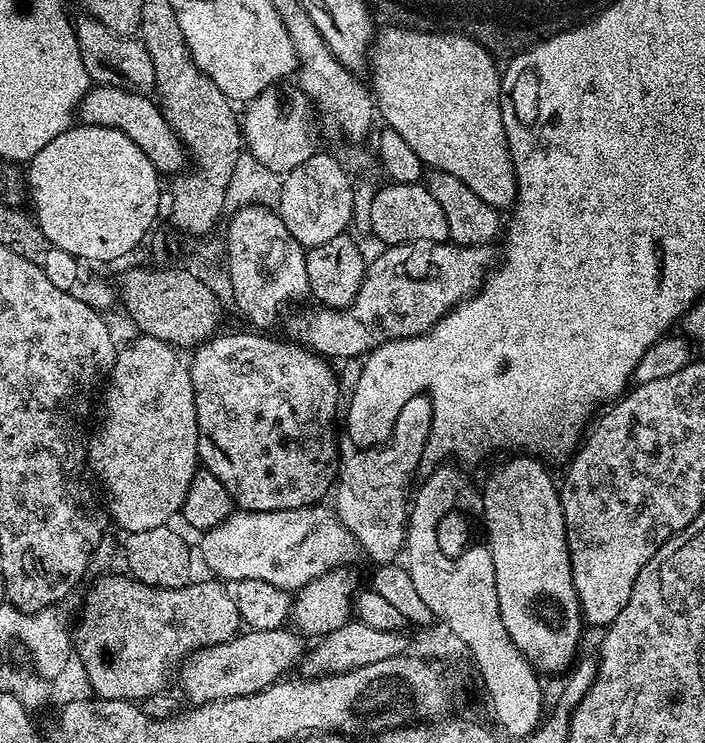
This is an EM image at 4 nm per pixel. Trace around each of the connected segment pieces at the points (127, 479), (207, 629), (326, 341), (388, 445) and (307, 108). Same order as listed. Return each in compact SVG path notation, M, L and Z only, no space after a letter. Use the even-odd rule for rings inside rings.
M143 334L137 335L137 340L132 340L128 345L121 347L116 353L116 361L112 367L112 375L106 381L106 391L104 396L104 421L100 424L100 429L96 432L96 437L87 441L88 450L88 467L91 475L104 483L104 488L108 491L108 504L106 500L106 508L116 519L116 524L120 528L124 528L125 533L137 532L138 530L154 530L155 528L165 527L169 523L168 520L173 515L179 513L180 507L184 505L186 498L186 490L190 490L190 482L194 478L194 474L198 471L198 442L200 441L200 431L198 430L198 422L196 421L196 407L194 406L194 386L192 379L188 373L189 365L180 361L181 353L172 345L162 342L153 336Z
M127 574L101 575L83 597L84 621L74 632L74 652L86 666L86 675L101 700L141 702L168 688L168 675L177 671L185 658L200 648L209 648L232 639L241 631L242 621L236 599L219 579L207 578L201 584L190 582L181 588L155 588L133 580Z
M425 240L385 247L384 253L367 265L364 281L350 306L293 307L283 317L283 335L317 356L336 360L363 357L380 344L420 336L429 332L449 310L480 291L485 276L498 260L492 250L488 246L464 248L461 244Z
M421 394L410 398L405 406L398 412L398 418L394 422L394 430L391 438L384 444L376 445L373 448L357 449L353 451L344 462L341 463L337 473L337 483L333 491L333 511L336 516L358 540L363 548L365 557L374 562L373 565L389 564L397 559L404 547L404 538L407 532L407 520L410 511L410 478L423 461L425 444L429 438L429 430L432 428L432 401L427 395Z
M272 85L268 90L264 91L260 96L256 96L247 108L249 108L245 114L241 115L241 136L244 139L245 149L252 153L254 158L268 170L278 173L281 176L285 176L292 169L296 169L306 162L307 158L313 156L318 150L318 144L316 144L316 132L314 130L314 122L311 118L313 109L309 103L303 102L294 107L290 113L285 115L282 112L280 102L278 100L279 87Z

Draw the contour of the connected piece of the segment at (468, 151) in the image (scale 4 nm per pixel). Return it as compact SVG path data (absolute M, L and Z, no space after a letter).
M395 26L396 28L384 28L375 33L372 50L370 53L370 73L372 72L372 82L370 81L370 91L374 97L374 108L384 119L383 123L387 127L398 130L398 134L402 134L403 140L414 150L414 154L418 154L418 158L429 169L437 172L445 172L446 174L454 174L454 178L458 178L462 182L466 182L466 186L470 186L470 190L474 190L474 194L478 194L478 198L482 198L482 202L486 202L491 208L497 210L511 209L516 202L516 171L512 165L512 156L508 152L508 139L506 138L506 130L502 122L502 110L500 109L500 81L502 79L501 69L496 69L493 53L485 49L476 40L466 35L452 35L450 33L438 33L435 30L420 31L415 26Z

